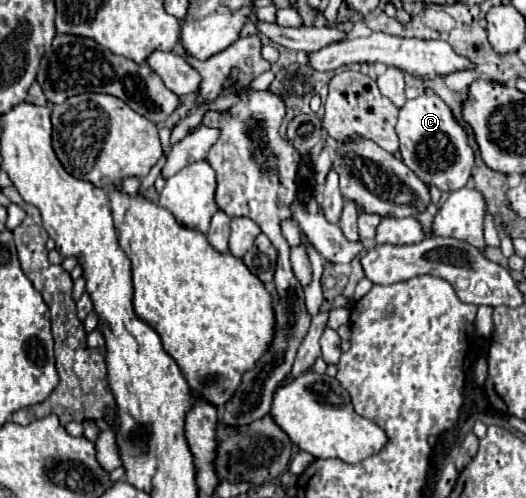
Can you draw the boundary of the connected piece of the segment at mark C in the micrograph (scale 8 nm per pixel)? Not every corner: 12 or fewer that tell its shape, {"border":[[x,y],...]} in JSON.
{"border":[[437,94],[399,108],[401,160],[429,186],[467,184],[473,150]]}

